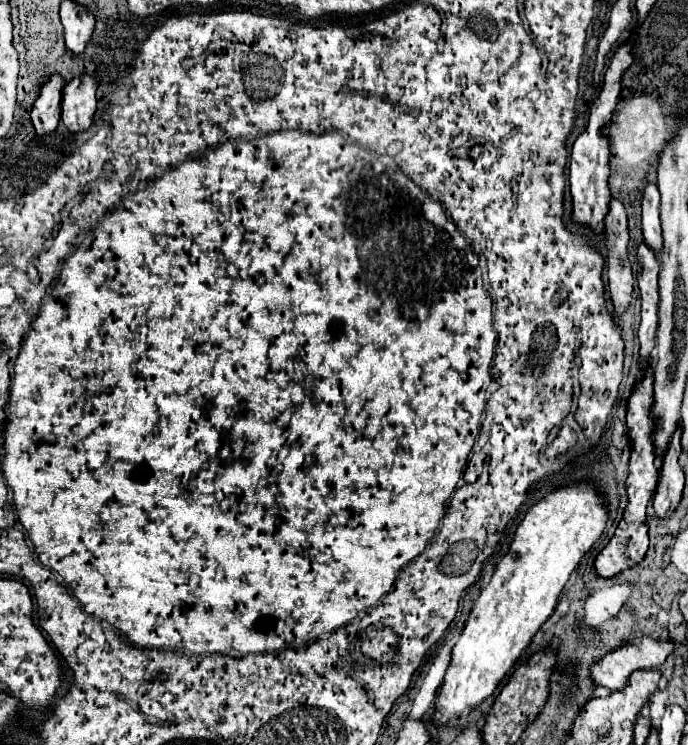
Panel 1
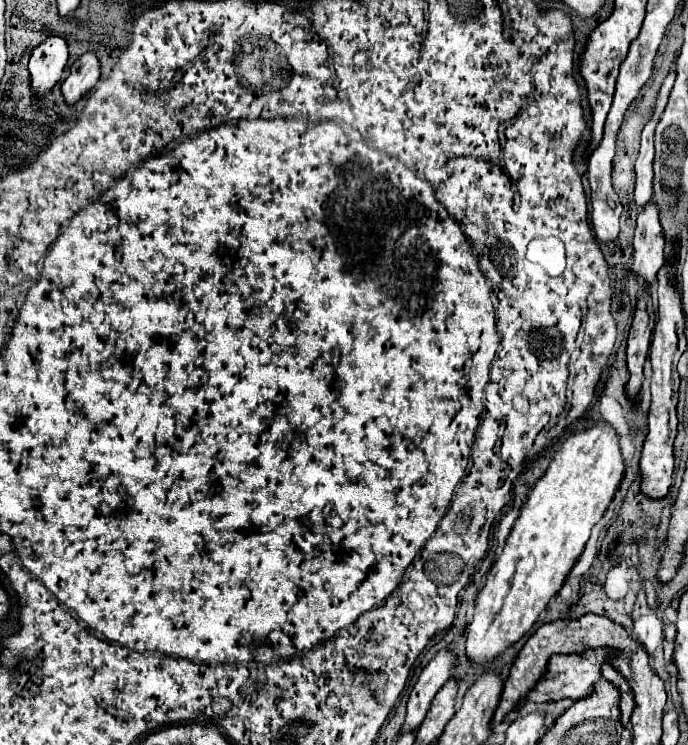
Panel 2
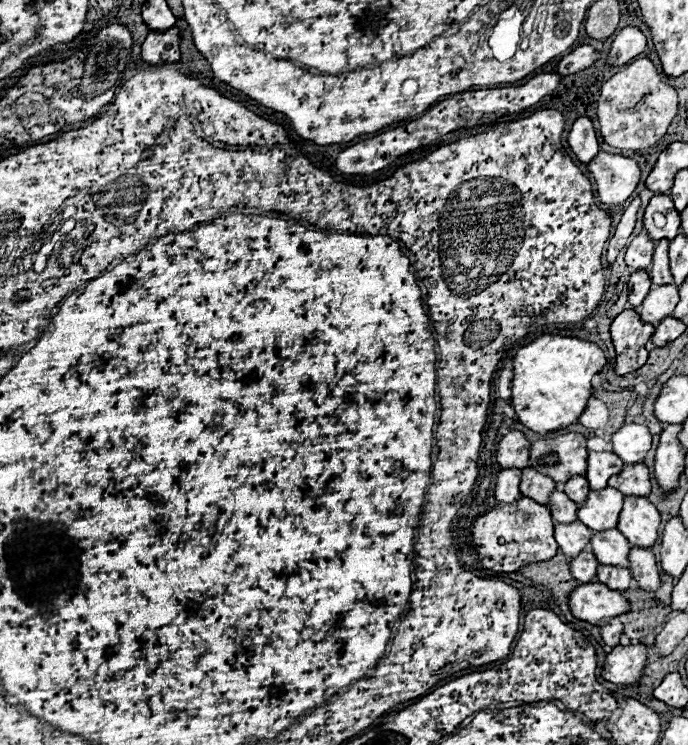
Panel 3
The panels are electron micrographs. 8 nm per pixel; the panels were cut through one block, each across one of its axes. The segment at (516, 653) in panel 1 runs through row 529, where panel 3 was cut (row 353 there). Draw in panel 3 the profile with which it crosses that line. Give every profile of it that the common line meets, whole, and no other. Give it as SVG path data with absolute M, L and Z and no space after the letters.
M540 336L520 348L514 356L512 378L512 406L518 420L538 434L548 434L578 422L592 396L592 378L604 368L604 364L604 350L578 338Z

